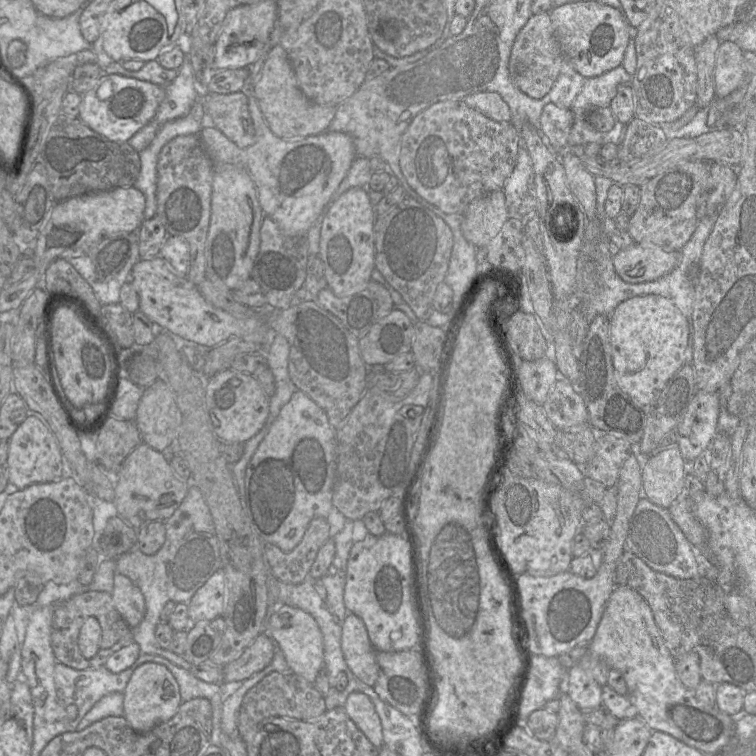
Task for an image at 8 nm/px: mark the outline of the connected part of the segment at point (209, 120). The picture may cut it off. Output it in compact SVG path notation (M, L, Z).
M243 92L206 93L199 99L206 113L205 126L216 127L241 149L254 145L255 129Z

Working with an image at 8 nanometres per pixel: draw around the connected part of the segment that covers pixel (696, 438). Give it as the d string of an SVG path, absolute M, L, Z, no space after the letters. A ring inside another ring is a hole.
M697 391L676 427L677 446L686 462L706 452L718 433L718 392Z

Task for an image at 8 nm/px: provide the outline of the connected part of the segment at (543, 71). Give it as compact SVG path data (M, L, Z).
M535 14L521 28L513 43L508 63L509 75L520 91L533 99L541 99L550 91L564 60L554 35L550 14Z

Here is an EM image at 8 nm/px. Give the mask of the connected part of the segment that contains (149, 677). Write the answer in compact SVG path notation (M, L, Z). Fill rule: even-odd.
M155 662L143 663L134 670L123 696L123 716L130 726L140 733L148 732L156 725L170 720L182 703L176 679L166 666Z

